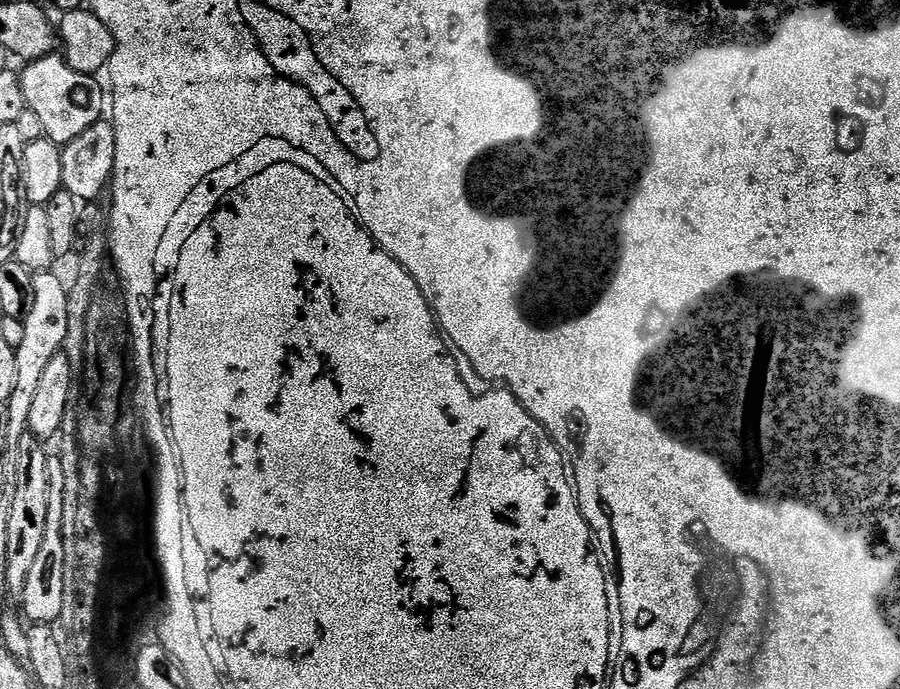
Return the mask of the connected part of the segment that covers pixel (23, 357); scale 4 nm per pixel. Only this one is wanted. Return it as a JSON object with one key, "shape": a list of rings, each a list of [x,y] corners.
{"shape":[[[51,270],[37,272],[33,275],[34,292],[36,294],[34,306],[28,317],[23,319],[26,338],[22,338],[22,346],[16,348],[18,354],[18,390],[6,402],[8,405],[8,423],[12,426],[27,425],[30,418],[30,406],[34,403],[34,393],[38,391],[38,382],[46,365],[54,354],[63,352],[66,342],[67,326],[69,325],[68,307],[70,305],[70,291],[58,282]]]}

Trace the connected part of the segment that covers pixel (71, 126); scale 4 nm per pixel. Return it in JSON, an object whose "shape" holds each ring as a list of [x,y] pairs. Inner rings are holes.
{"shape":[[[53,54],[51,56],[43,56],[37,60],[25,63],[24,70],[19,73],[22,92],[25,94],[27,108],[34,110],[34,114],[38,114],[39,120],[42,121],[42,130],[47,139],[54,143],[65,146],[84,134],[86,130],[98,123],[106,112],[106,92],[100,89],[100,84],[96,81],[95,75],[79,72],[74,70],[64,59],[63,55]]]}

